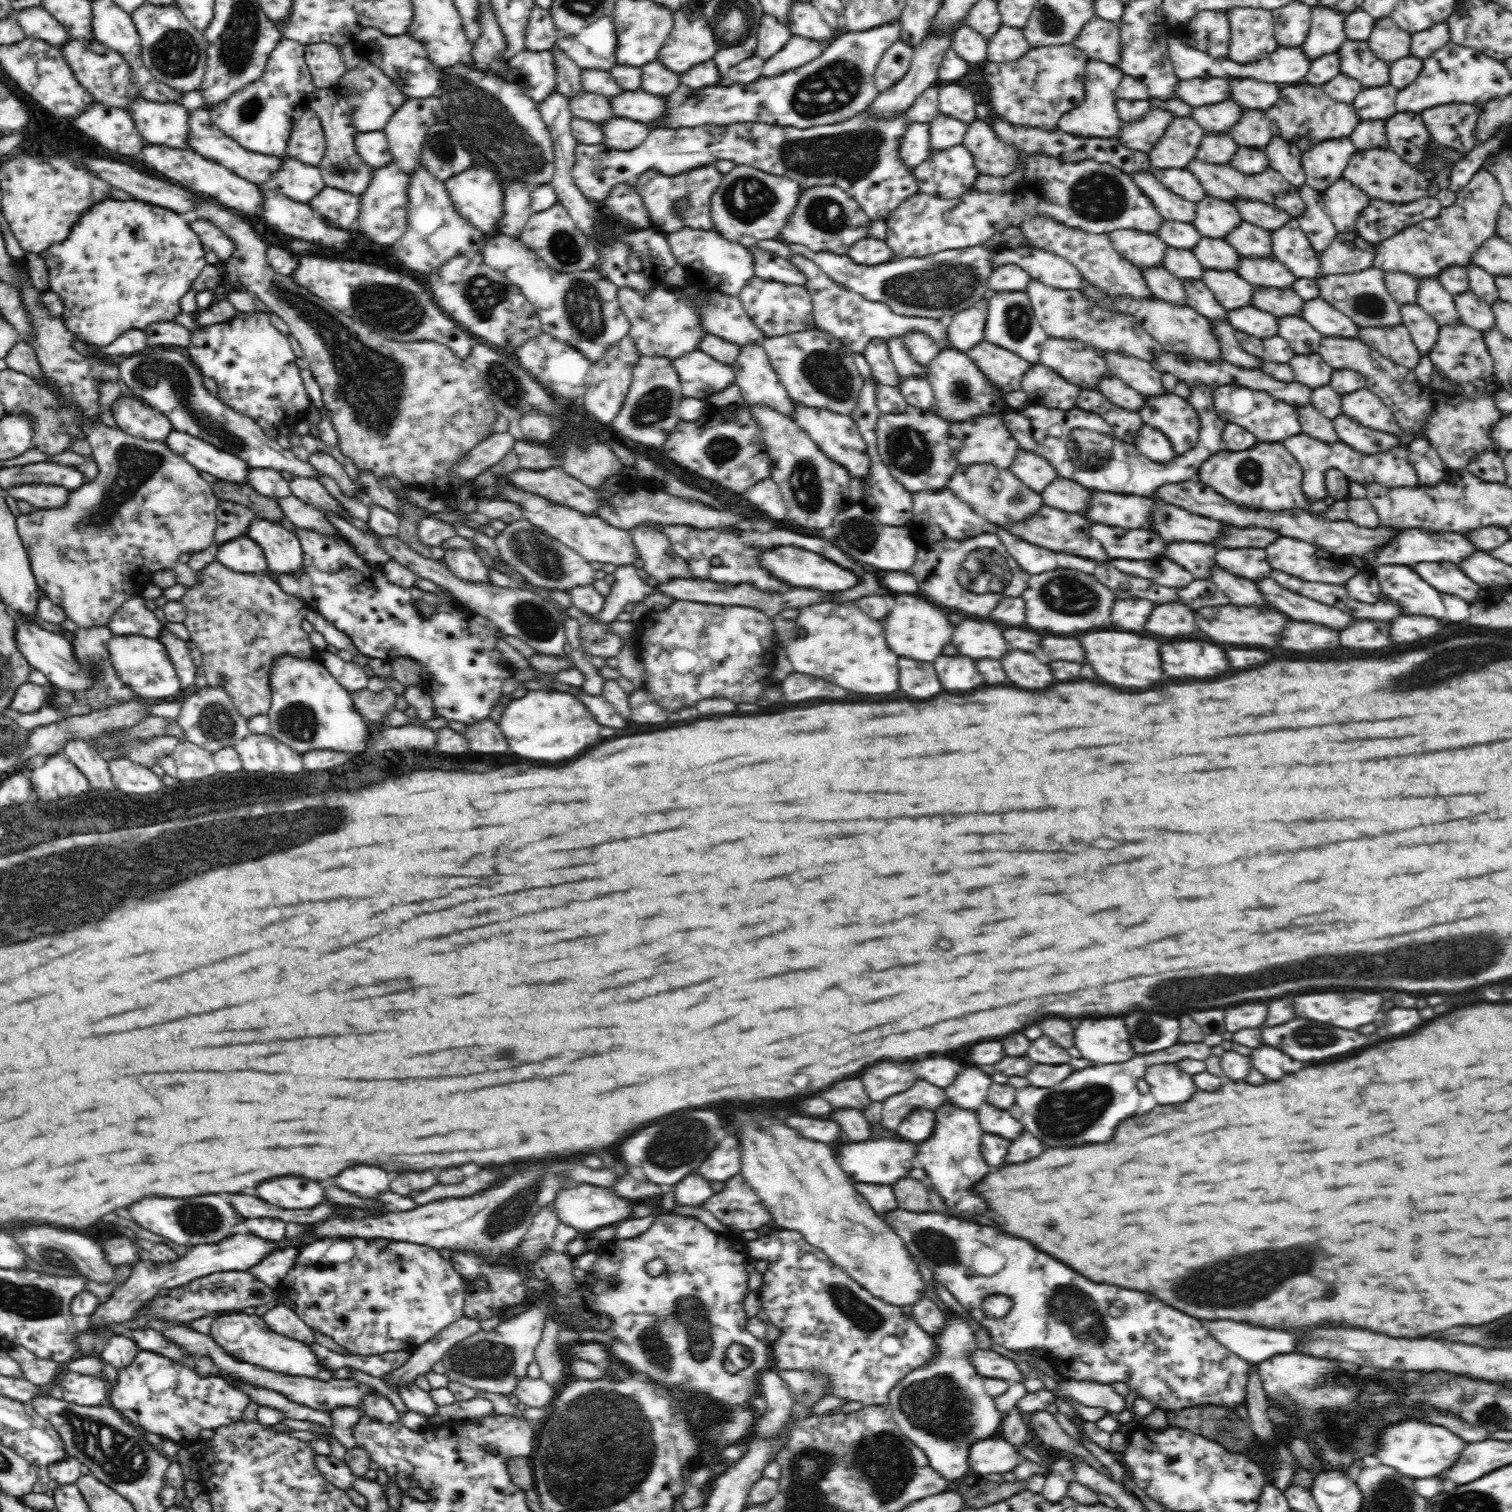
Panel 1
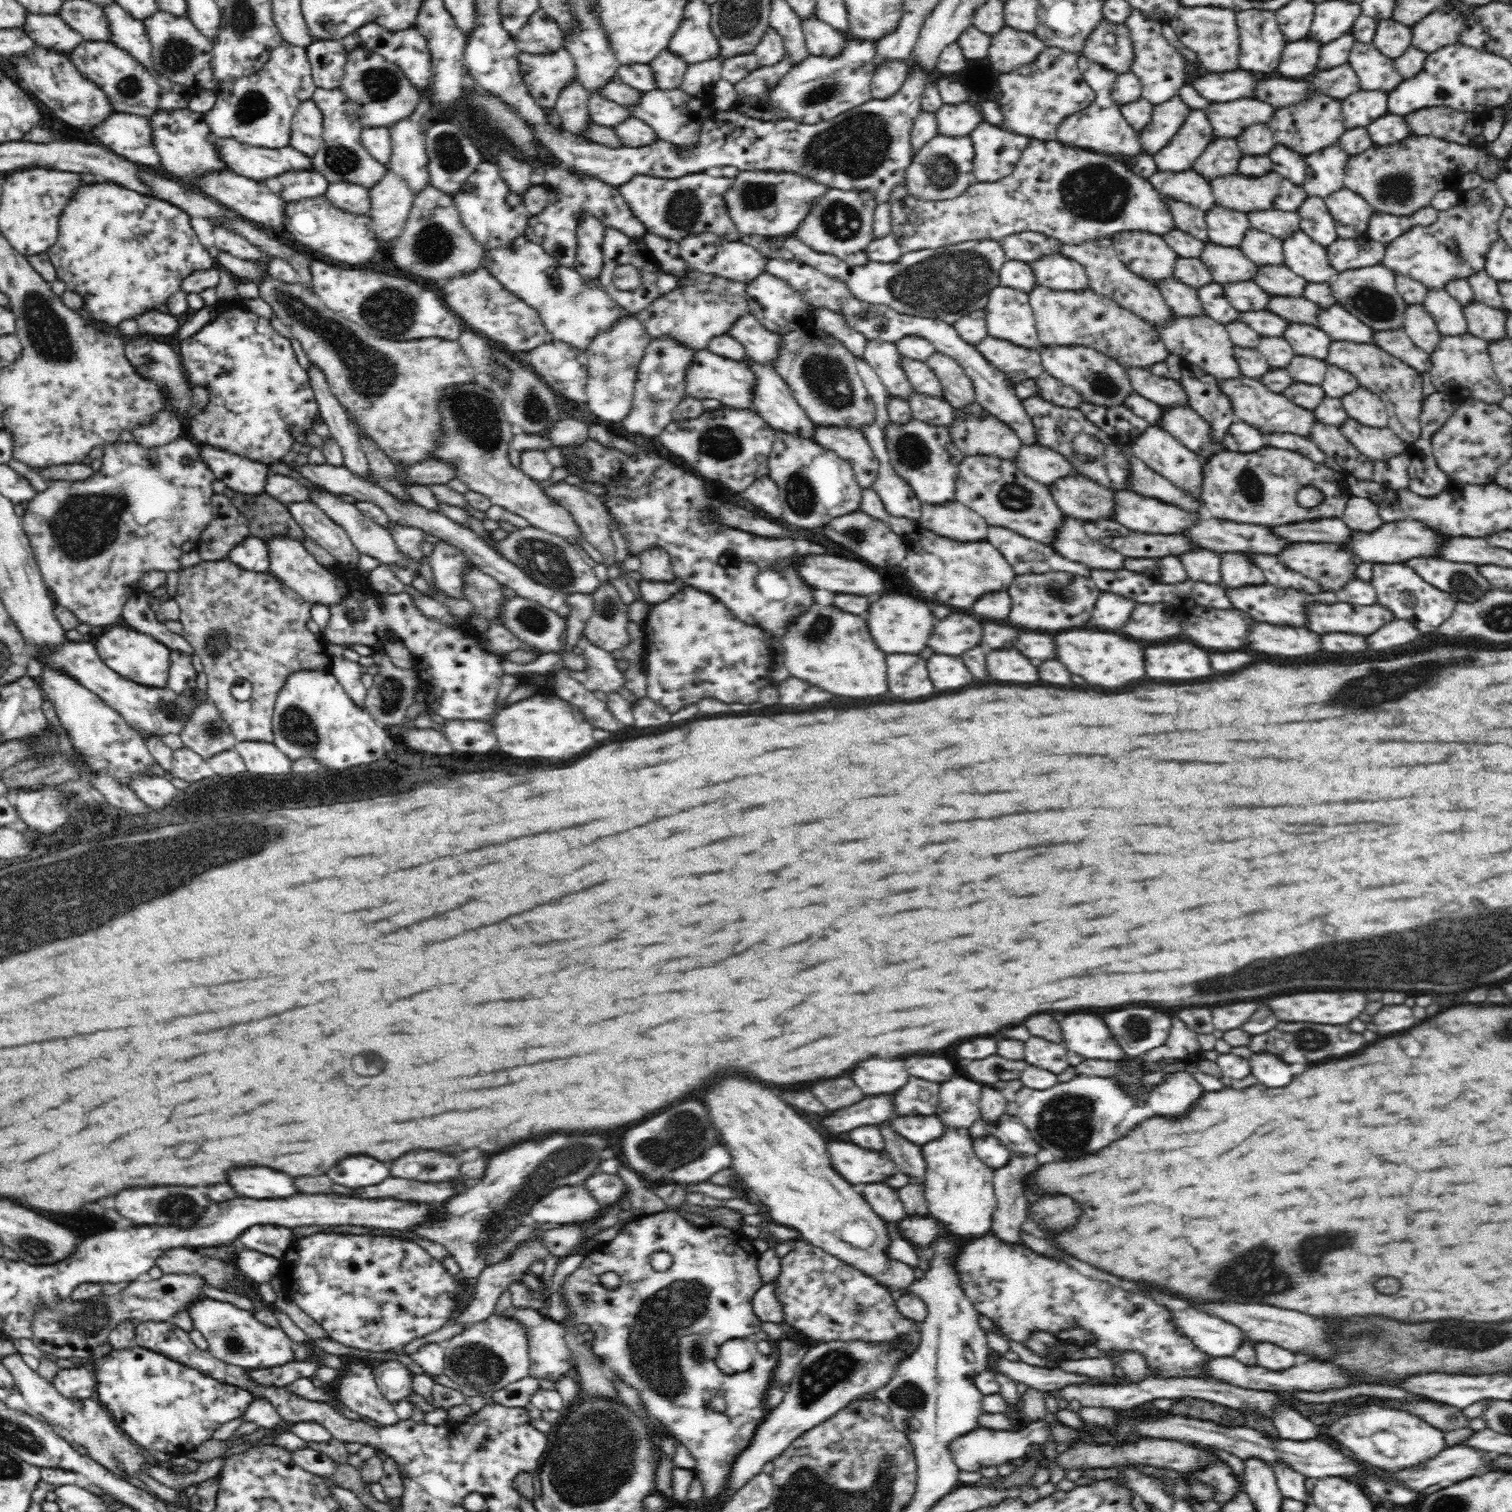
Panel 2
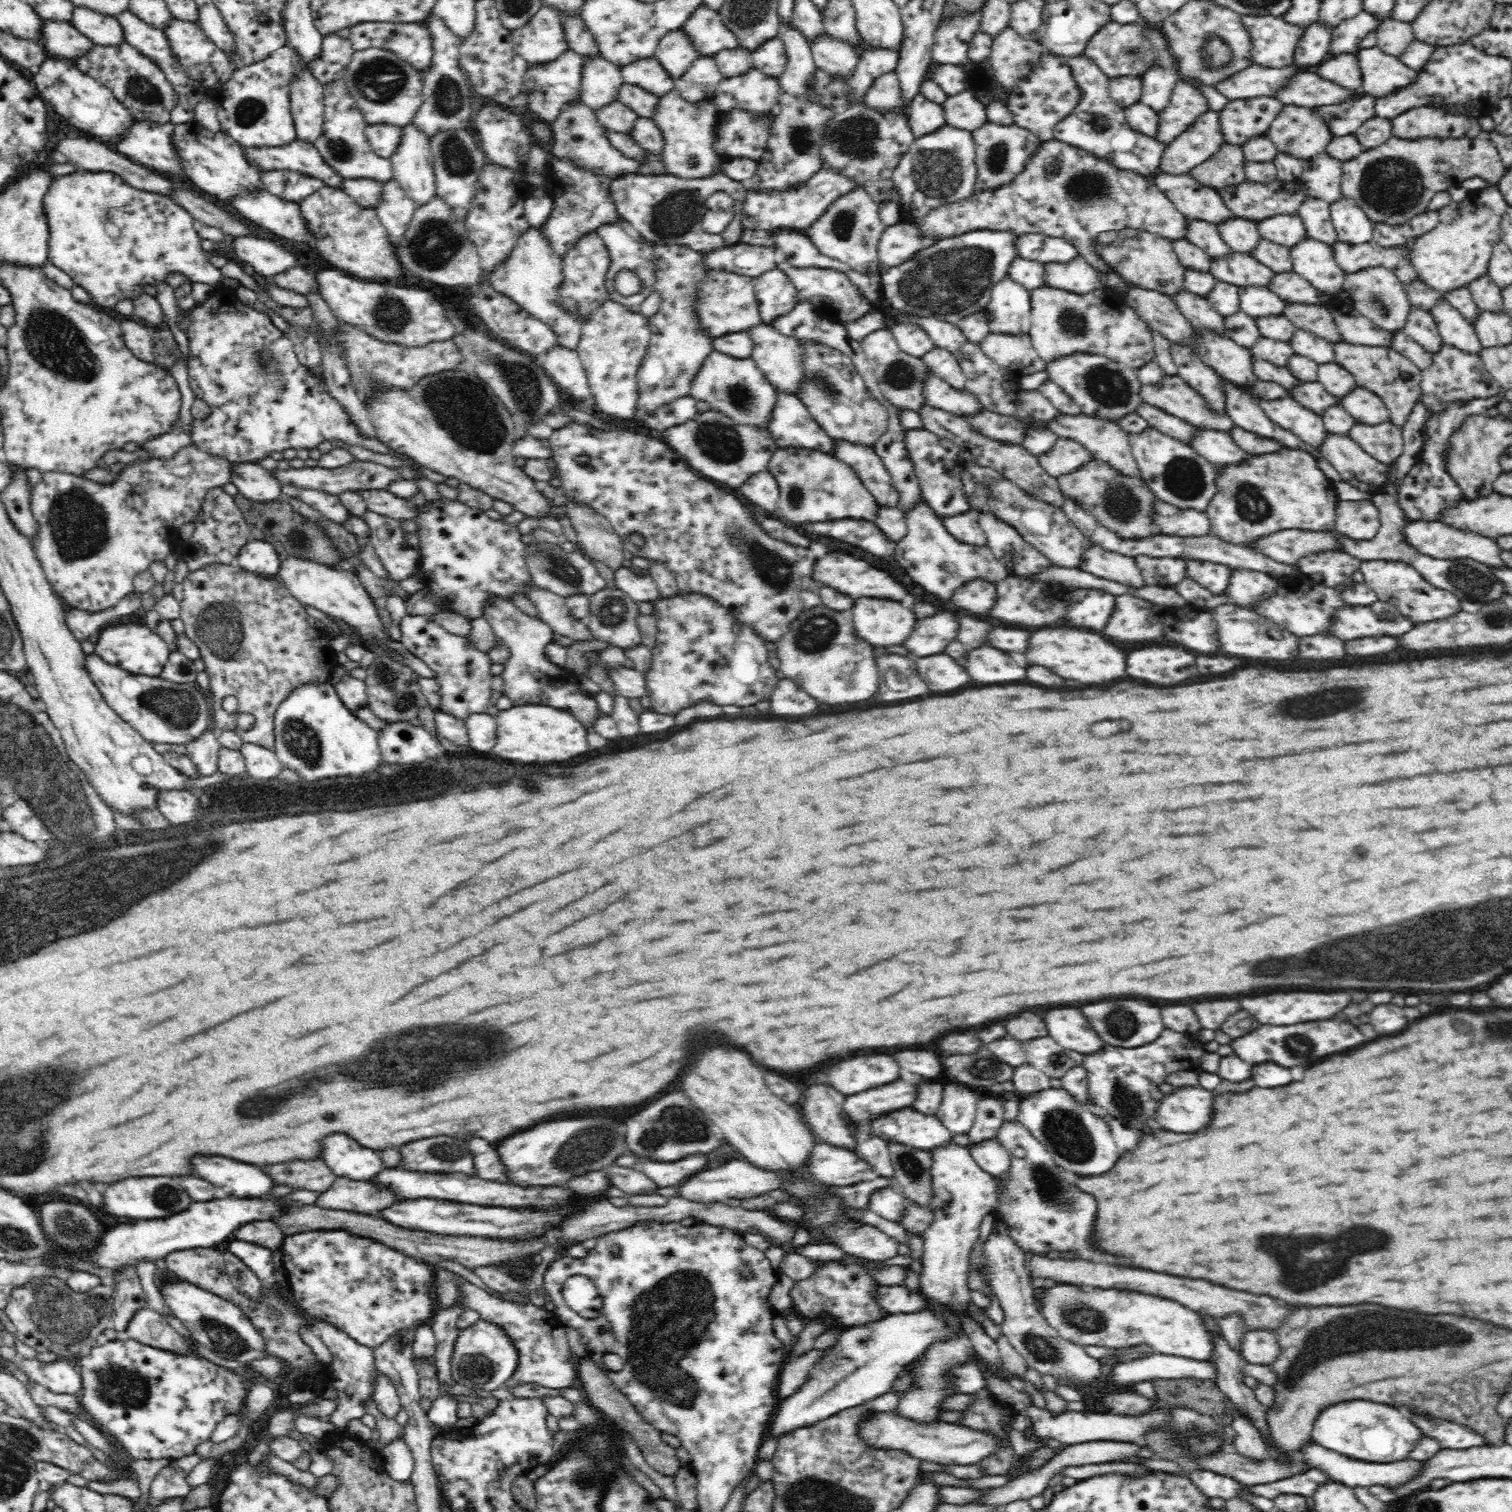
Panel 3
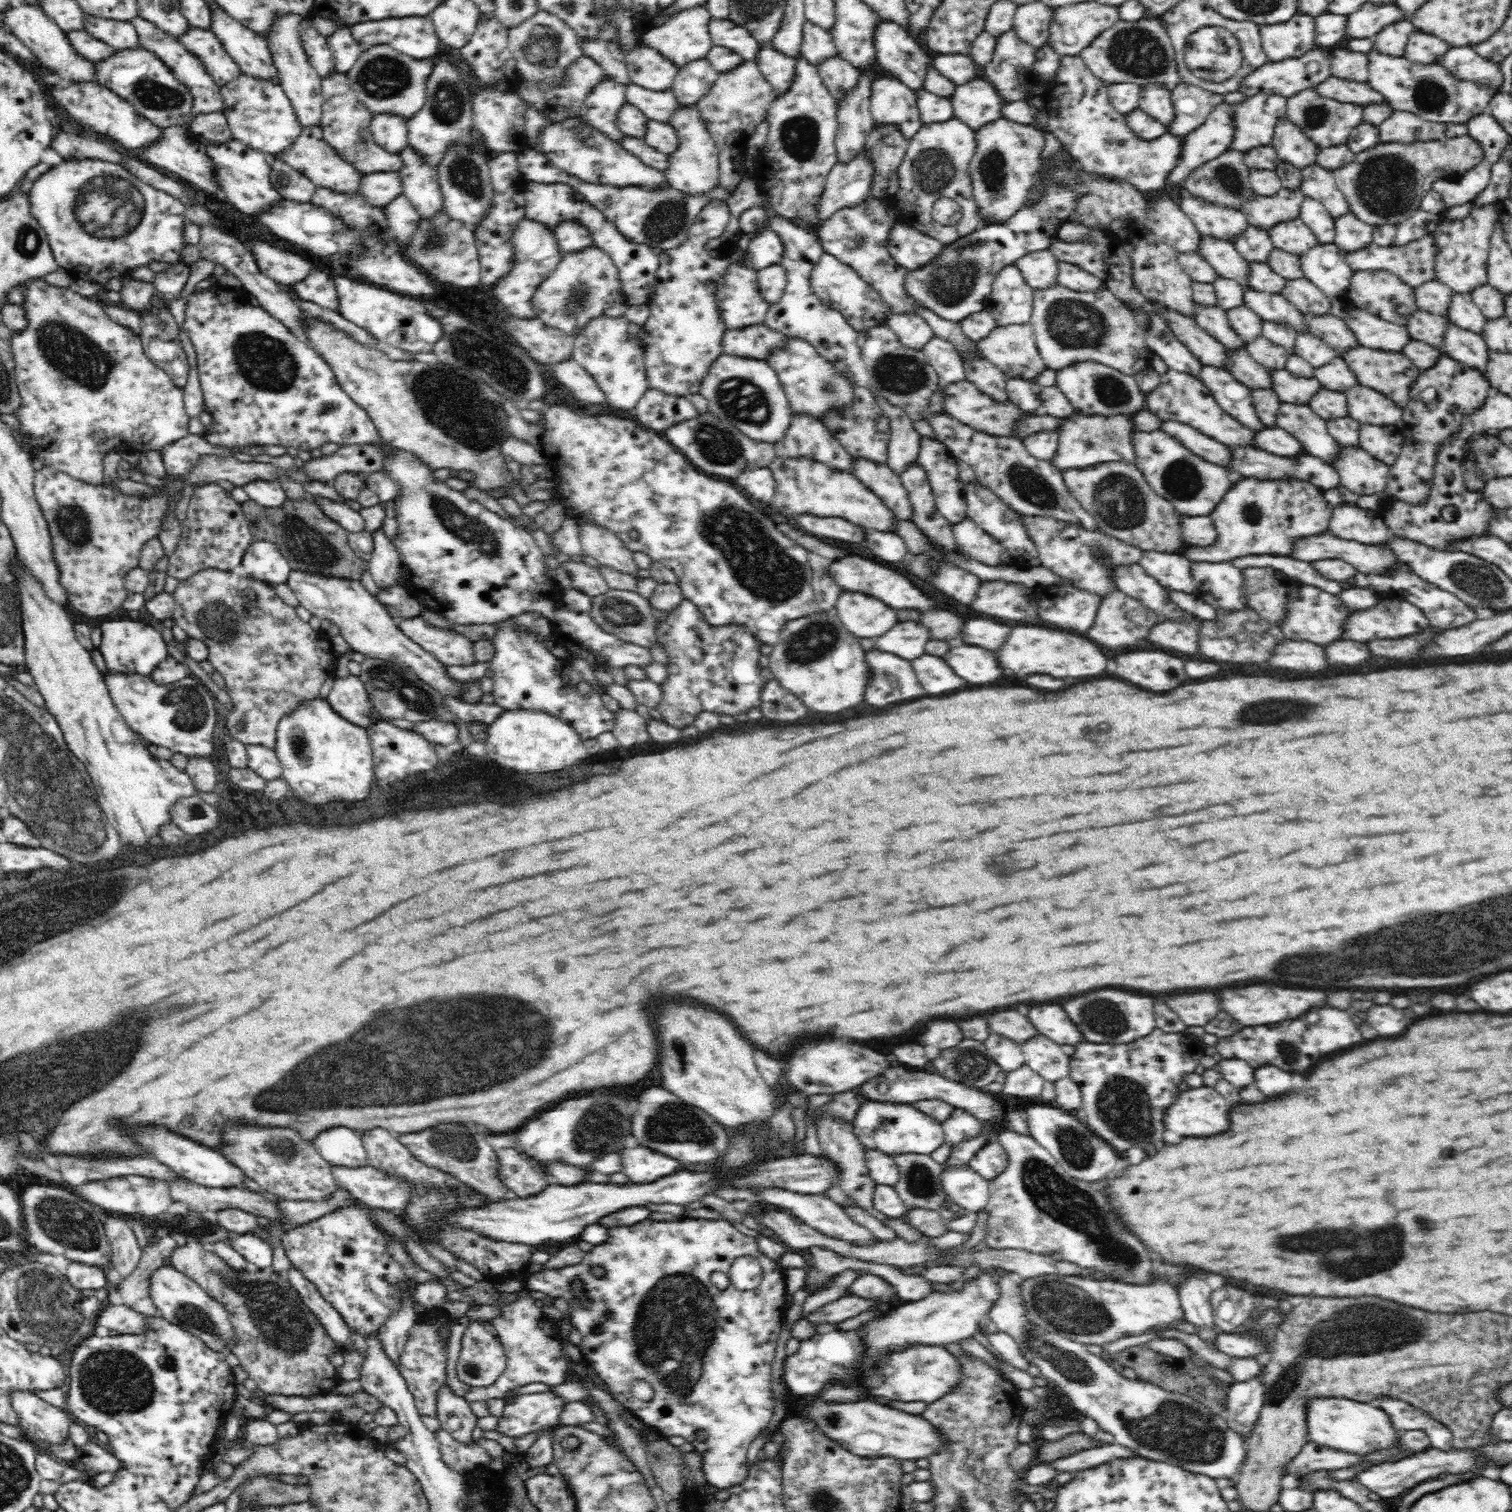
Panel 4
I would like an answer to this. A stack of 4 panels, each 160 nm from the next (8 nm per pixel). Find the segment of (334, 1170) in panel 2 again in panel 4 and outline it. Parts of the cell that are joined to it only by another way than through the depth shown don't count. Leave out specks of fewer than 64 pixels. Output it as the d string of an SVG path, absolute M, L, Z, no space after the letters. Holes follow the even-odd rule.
M338 1126L320 1132L313 1140L313 1146L330 1165L352 1168L367 1165L367 1155L363 1142L354 1130Z

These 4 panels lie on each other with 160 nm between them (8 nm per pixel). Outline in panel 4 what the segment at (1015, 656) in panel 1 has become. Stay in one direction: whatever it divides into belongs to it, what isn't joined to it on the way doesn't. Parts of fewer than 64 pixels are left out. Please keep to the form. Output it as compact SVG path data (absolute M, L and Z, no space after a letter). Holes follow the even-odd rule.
M952 646L944 654L944 662L954 670L956 676L970 684L988 684L1004 676L996 668L992 652L986 652L978 646Z

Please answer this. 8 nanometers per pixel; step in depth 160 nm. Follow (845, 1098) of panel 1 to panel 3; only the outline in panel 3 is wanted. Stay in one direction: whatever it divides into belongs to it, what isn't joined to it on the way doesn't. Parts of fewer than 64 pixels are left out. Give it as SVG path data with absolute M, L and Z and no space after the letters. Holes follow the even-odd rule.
M810 1086L804 1092L800 1112L817 1142L856 1153L856 1130L844 1112L844 1095L828 1086Z

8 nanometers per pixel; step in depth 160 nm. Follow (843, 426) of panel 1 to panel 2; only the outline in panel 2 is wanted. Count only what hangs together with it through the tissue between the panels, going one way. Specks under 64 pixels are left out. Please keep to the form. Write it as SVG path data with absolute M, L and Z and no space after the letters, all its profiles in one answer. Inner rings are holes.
M816 426L814 437L814 442L850 462L863 489L872 489L878 476L879 460L862 431L837 426Z

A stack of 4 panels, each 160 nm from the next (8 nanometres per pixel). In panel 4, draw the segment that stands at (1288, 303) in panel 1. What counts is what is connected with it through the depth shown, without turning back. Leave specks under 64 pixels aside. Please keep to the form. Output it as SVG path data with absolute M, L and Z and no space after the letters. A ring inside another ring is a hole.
M1304 314L1308 332L1321 338L1328 346L1332 346L1336 352L1344 354L1352 348L1358 347L1356 333L1348 327L1345 319L1336 315L1326 314L1326 316L1314 316Z

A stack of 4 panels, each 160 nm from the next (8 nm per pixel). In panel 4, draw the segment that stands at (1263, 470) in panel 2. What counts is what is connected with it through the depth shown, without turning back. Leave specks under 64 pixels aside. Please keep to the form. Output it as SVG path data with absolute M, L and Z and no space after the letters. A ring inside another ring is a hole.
M1244 477L1209 514L1218 530L1218 542L1210 548L1188 548L1182 554L1192 562L1226 562L1238 556L1264 554L1292 557L1298 542L1329 530L1333 507L1321 494L1308 482Z

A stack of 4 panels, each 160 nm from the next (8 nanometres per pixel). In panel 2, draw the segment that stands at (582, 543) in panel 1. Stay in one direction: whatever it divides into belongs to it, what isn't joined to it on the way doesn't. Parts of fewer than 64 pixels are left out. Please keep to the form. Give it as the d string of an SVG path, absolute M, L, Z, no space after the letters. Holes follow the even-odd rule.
M475 381L445 386L435 404L440 419L439 434L428 458L450 466L455 478L470 490L487 496L493 505L526 518L534 528L557 534L572 544L580 542L581 534L570 513L546 494L541 482L510 464L508 454L515 434L511 430L513 424L506 420L502 405L498 404L494 390Z

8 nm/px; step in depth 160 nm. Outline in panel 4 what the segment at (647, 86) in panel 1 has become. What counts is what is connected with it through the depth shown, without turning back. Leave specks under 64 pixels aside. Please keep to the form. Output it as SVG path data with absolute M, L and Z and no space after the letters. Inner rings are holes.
M706 3L688 7L672 13L663 23L653 26L640 36L640 43L654 47L673 60L676 65L683 67L693 60L704 59L712 44L710 27L712 18Z

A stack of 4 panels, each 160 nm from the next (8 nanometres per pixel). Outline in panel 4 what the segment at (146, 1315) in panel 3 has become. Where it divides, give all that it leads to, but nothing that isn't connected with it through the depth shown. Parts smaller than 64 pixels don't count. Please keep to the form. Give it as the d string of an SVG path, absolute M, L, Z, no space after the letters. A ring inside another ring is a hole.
M111 1300L110 1302L104 1304L102 1312L98 1314L96 1324L94 1324L93 1334L104 1334L104 1328L106 1328L106 1330L117 1330L118 1334L134 1333L145 1329L144 1319L144 1314L138 1314L126 1305L117 1304L114 1300Z

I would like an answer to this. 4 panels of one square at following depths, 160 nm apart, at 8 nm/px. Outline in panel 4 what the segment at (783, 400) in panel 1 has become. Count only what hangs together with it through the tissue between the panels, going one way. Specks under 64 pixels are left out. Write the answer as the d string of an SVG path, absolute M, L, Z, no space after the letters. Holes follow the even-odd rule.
M794 413L785 438L774 445L778 458L807 458L832 470L854 475L853 457L827 429L825 423Z

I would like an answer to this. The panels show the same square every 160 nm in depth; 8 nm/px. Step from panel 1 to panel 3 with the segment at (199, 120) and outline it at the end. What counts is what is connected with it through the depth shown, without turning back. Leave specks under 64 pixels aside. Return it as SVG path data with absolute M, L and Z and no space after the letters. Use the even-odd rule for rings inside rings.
M297 138L289 145L276 146L273 149L244 147L244 150L251 160L259 163L264 172L290 170L338 189L342 189L347 180L322 157L315 143L308 140Z

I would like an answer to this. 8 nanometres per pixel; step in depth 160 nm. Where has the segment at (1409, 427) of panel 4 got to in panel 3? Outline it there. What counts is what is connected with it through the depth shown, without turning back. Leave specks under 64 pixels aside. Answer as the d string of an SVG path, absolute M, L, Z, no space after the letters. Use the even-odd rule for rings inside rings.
M1442 344L1442 348L1433 353L1432 364L1422 371L1418 401L1427 410L1428 418L1436 414L1444 414L1450 406L1488 398L1500 392L1498 383L1484 368L1480 354L1468 354L1463 350Z

